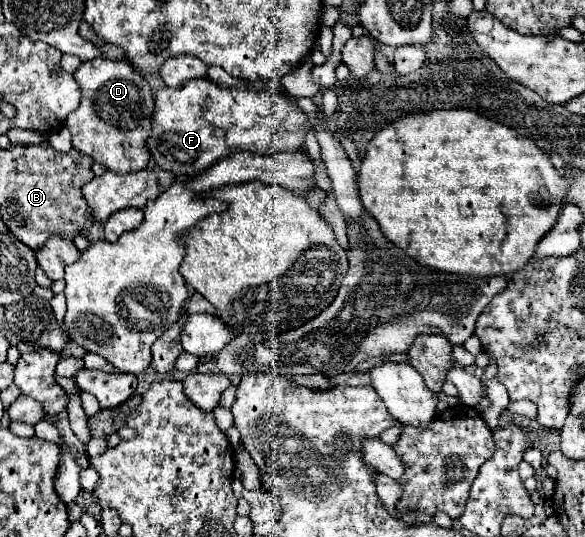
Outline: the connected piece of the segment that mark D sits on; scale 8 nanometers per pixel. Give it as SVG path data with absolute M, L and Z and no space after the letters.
M107 58L83 62L75 72L75 80L81 86L81 104L65 120L73 136L73 148L89 154L111 172L123 174L147 168L149 152L145 150L145 138L149 138L155 110L147 80L127 62L113 62Z

